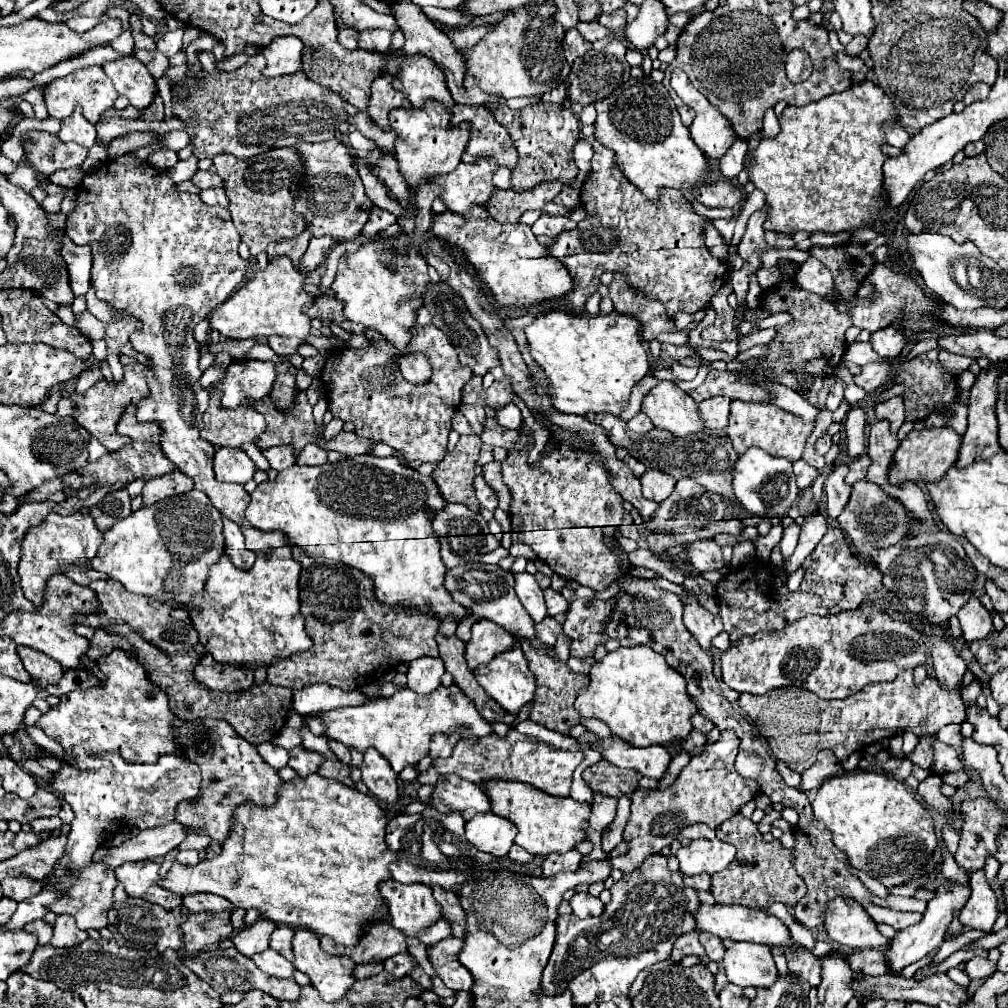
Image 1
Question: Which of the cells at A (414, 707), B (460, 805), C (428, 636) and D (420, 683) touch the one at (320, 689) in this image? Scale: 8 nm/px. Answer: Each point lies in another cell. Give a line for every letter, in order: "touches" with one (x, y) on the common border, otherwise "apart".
A: touches (336, 708)
B: apart
C: touches (328, 684)
D: apart

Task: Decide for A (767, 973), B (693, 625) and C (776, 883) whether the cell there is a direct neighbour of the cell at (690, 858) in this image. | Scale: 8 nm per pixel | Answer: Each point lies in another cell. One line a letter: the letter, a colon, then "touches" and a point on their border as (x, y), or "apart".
A: apart
B: apart
C: touches (732, 859)

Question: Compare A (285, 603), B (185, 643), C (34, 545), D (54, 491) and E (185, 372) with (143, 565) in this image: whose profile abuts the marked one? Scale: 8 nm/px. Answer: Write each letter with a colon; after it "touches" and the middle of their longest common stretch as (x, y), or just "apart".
A: touches (204, 581)
B: touches (144, 595)
C: touches (98, 549)
D: apart
E: touches (209, 499)

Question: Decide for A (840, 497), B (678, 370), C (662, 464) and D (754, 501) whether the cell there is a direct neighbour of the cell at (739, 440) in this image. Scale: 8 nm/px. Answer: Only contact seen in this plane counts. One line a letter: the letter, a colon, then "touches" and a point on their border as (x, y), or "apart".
A: apart
B: apart
C: touches (731, 442)
D: touches (766, 452)

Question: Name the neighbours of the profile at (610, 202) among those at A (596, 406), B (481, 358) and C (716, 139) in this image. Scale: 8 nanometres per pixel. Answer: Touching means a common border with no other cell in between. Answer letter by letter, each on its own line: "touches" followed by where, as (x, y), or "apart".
A: touches (576, 311)
B: apart
C: apart

